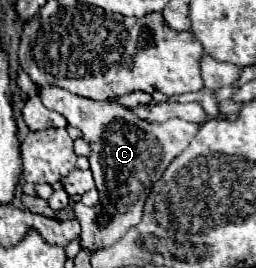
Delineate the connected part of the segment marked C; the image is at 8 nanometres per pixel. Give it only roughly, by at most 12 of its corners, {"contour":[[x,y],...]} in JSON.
{"contour":[[39,88],[91,144],[81,248],[119,242],[199,126]]}

